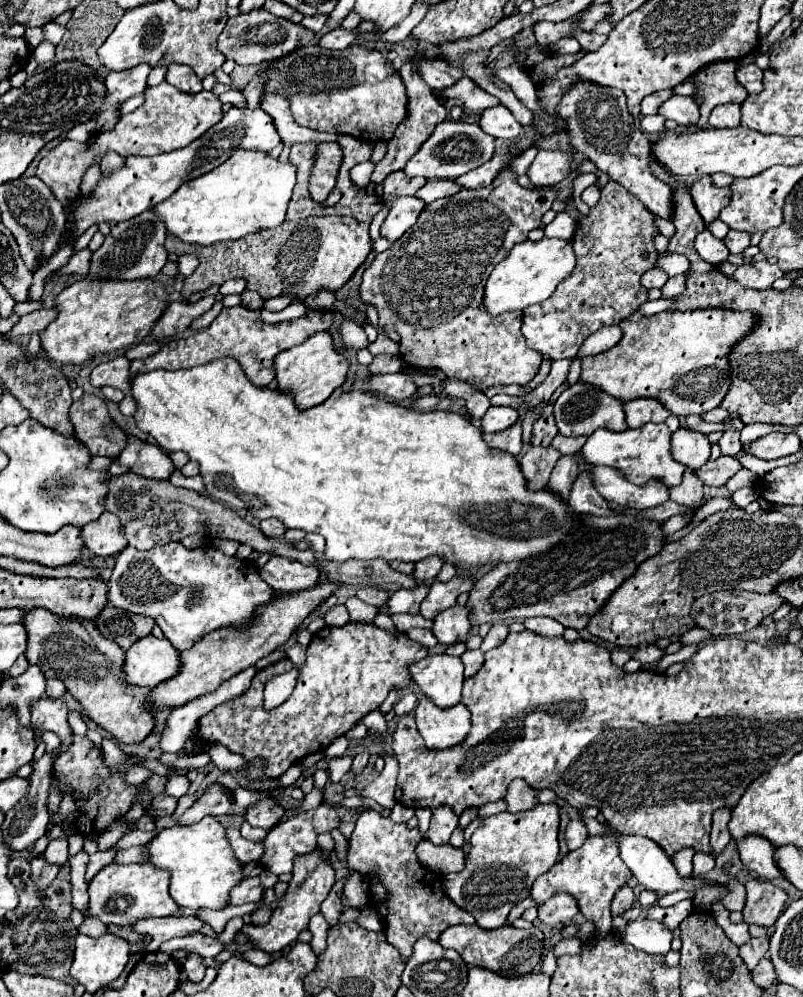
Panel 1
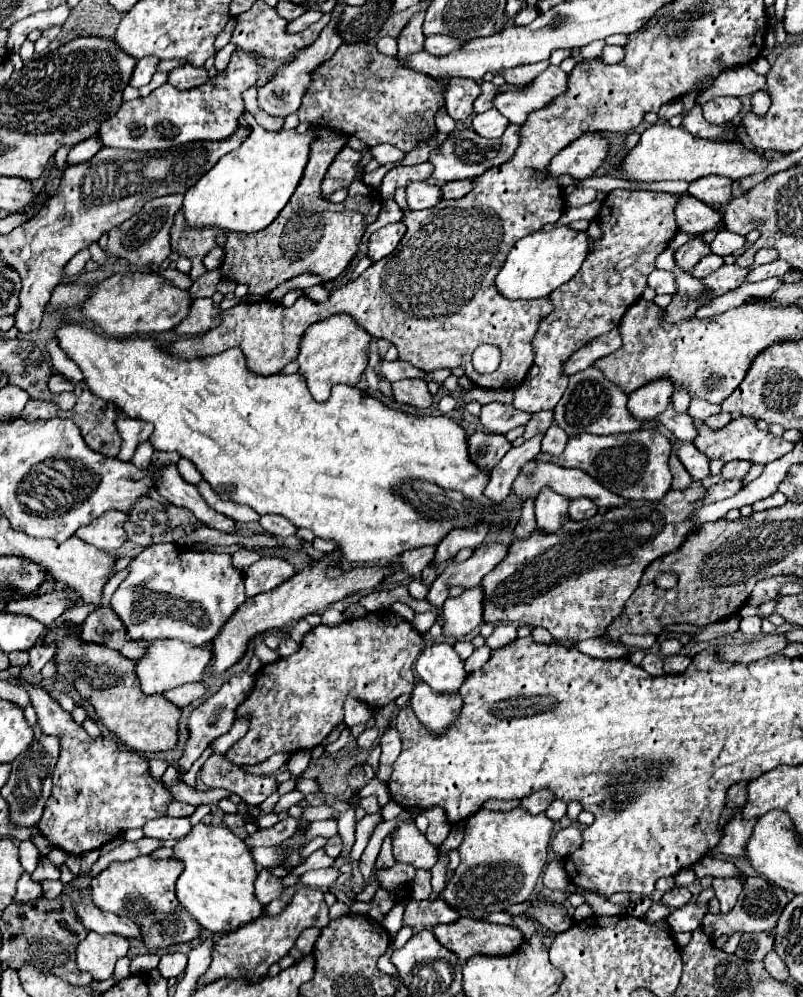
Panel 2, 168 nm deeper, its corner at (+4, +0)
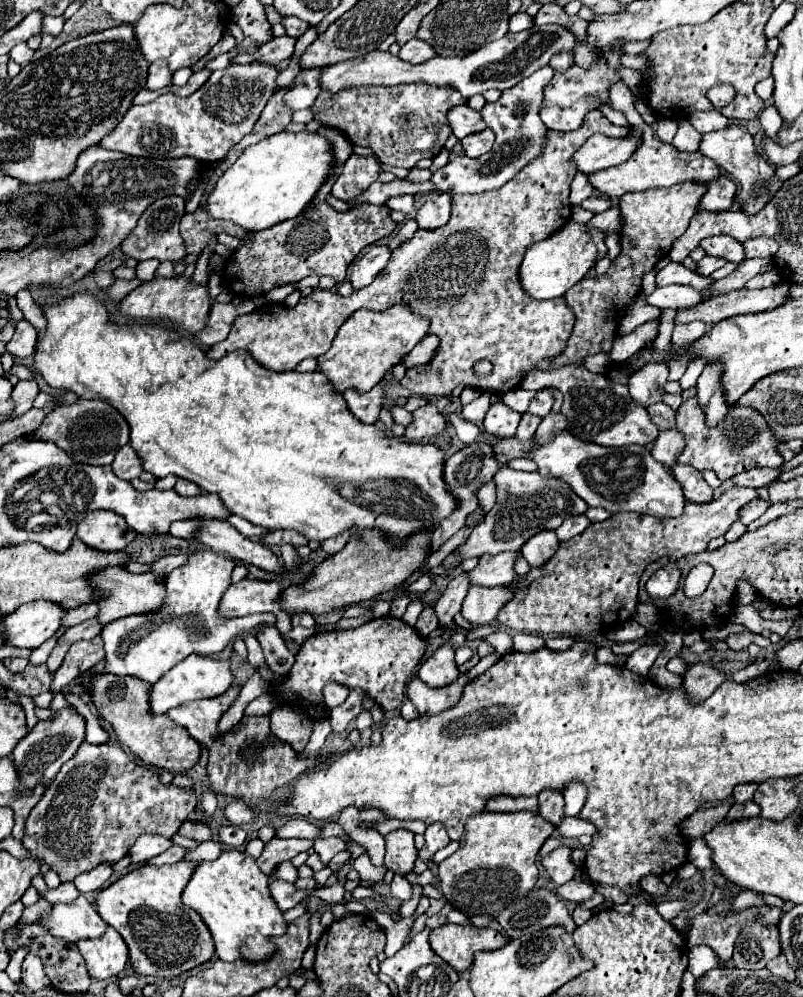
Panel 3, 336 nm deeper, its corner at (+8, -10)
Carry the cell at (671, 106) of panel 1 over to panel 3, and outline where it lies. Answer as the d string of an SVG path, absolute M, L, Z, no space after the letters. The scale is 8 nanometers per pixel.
M732 123L726 129L704 133L702 141L700 141L700 153L710 157L720 169L728 171L732 177L736 177L736 181L740 183L736 203L738 203L740 211L744 211L748 215L760 213L760 209L764 209L764 205L770 203L772 197L776 195L776 191L782 187L782 181L776 177L776 167L770 165L764 157L756 155L754 139L742 125Z

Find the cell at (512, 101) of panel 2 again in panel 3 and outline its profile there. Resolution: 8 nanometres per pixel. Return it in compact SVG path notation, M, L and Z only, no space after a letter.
M614 41L614 43L598 49L598 61L590 69L582 69L574 63L566 71L562 71L562 73L558 71L554 75L548 89L544 89L544 105L540 109L540 117L548 129L552 129L552 131L574 131L574 129L582 127L584 115L588 111L600 109L602 103L610 105L610 101L608 101L610 87L620 81L618 69L622 67L622 61L620 61L620 57L622 57L620 47L622 45L624 45L624 41Z

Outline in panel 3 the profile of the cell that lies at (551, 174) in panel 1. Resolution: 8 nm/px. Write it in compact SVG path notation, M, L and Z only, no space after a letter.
M636 131L638 135L626 135L626 137L608 137L602 133L592 135L576 153L574 153L574 163L580 173L590 175L600 169L616 167L624 161L628 161L634 151L640 147L642 133Z

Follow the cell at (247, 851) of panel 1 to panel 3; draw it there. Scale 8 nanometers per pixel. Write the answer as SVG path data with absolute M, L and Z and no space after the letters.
M286 861L284 865L280 865L280 869L274 873L274 877L276 879L284 879L288 883L294 883L298 879L298 869L290 861Z

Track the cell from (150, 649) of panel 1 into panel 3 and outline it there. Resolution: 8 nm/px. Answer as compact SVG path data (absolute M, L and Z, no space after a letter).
M188 655L184 661L176 663L150 691L150 705L154 713L168 713L170 709L196 701L196 699L212 699L222 695L234 683L234 675L230 673L228 661L216 661L212 657Z

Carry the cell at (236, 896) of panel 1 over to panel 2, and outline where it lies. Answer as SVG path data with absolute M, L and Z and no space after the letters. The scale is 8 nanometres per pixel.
M266 869L260 871L260 875L256 877L256 899L262 905L268 905L272 899L276 899L282 893L282 883L278 877L274 877L272 873L268 873Z

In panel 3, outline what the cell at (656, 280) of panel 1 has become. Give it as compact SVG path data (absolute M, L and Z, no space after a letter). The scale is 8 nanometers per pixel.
M666 285L666 287L656 287L652 295L646 297L646 303L658 309L690 309L702 303L702 293L688 287L688 285Z

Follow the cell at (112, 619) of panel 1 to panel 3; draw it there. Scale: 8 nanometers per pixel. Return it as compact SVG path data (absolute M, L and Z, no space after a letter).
M94 637L92 641L78 641L70 647L70 651L66 653L60 669L54 673L52 679L52 693L60 693L60 689L68 683L72 683L80 673L90 671L90 667L94 667L98 661L104 659L104 645L100 641L100 637Z

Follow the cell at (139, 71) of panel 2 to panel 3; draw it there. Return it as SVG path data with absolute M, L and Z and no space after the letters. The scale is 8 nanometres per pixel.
M158 59L150 65L150 71L148 71L148 81L146 81L146 89L162 89L162 87L168 87L172 85L172 71L168 69L168 63L164 59Z

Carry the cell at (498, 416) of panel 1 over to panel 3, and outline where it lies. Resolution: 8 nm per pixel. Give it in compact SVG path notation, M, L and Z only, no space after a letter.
M500 401L490 407L484 419L484 427L494 437L512 437L516 433L518 421L520 421L520 413L512 411L508 405Z

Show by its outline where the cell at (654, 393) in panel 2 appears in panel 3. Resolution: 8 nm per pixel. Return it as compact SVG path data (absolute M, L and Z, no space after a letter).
M644 365L638 371L634 371L628 379L630 395L642 407L658 403L662 401L662 393L664 393L662 387L666 383L666 377L668 377L666 365Z

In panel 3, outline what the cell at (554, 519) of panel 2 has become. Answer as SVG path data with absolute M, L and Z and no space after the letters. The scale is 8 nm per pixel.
M544 531L544 533L538 533L536 537L530 537L524 543L522 557L530 563L530 567L542 567L552 559L556 549L558 549L556 533L554 531Z

